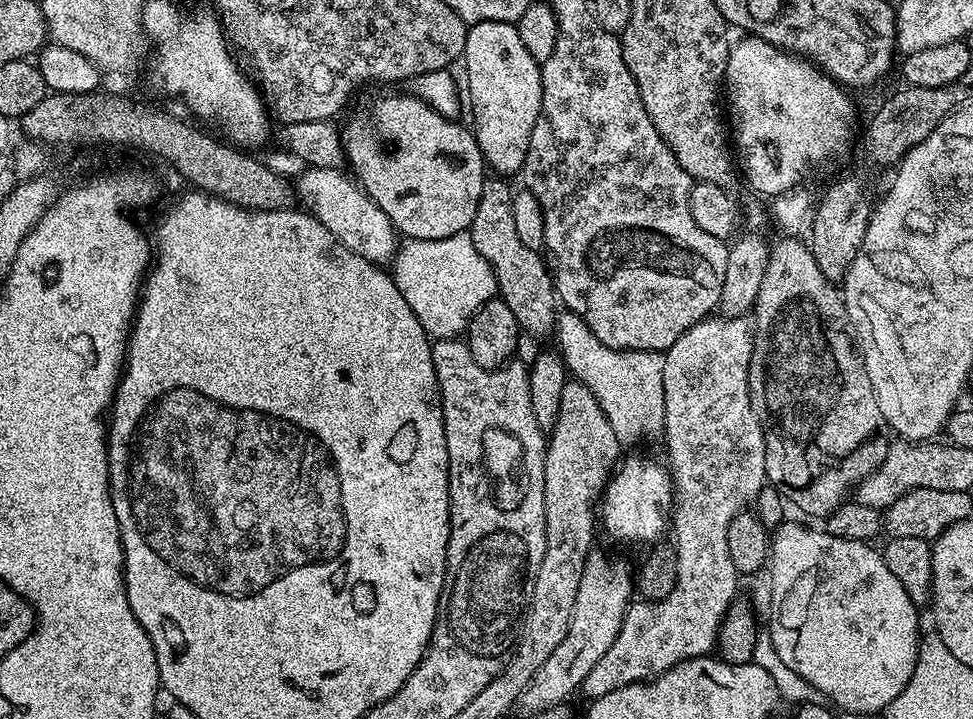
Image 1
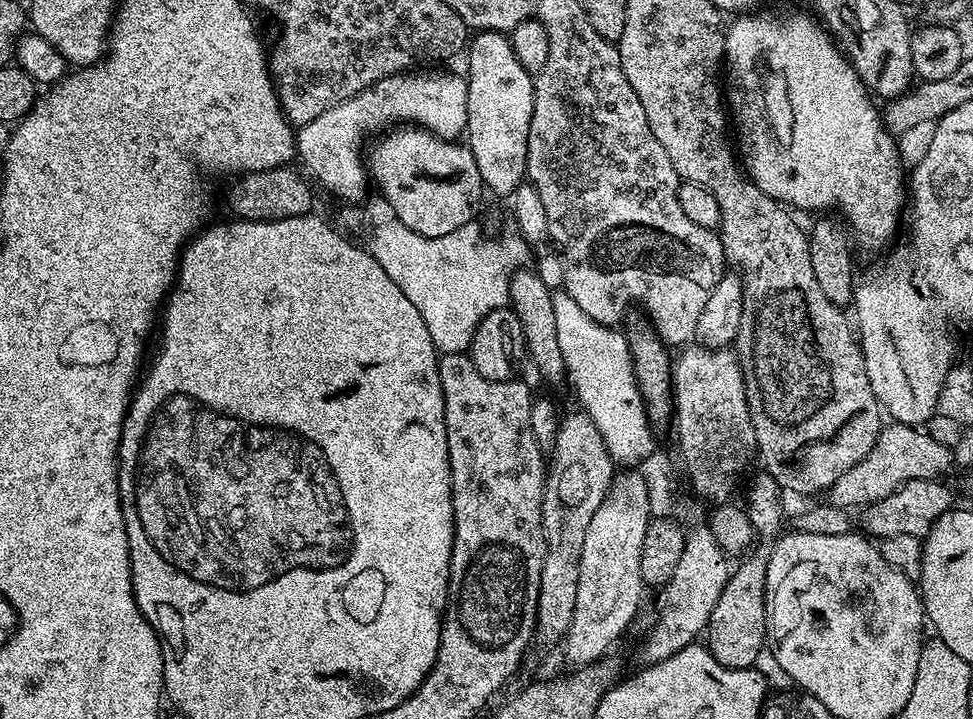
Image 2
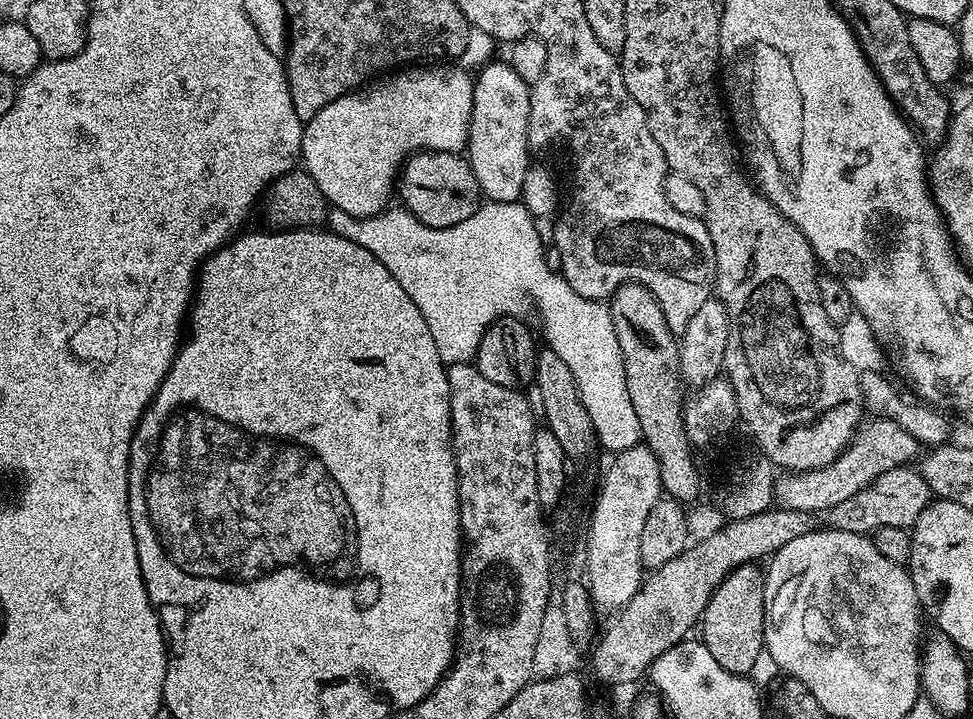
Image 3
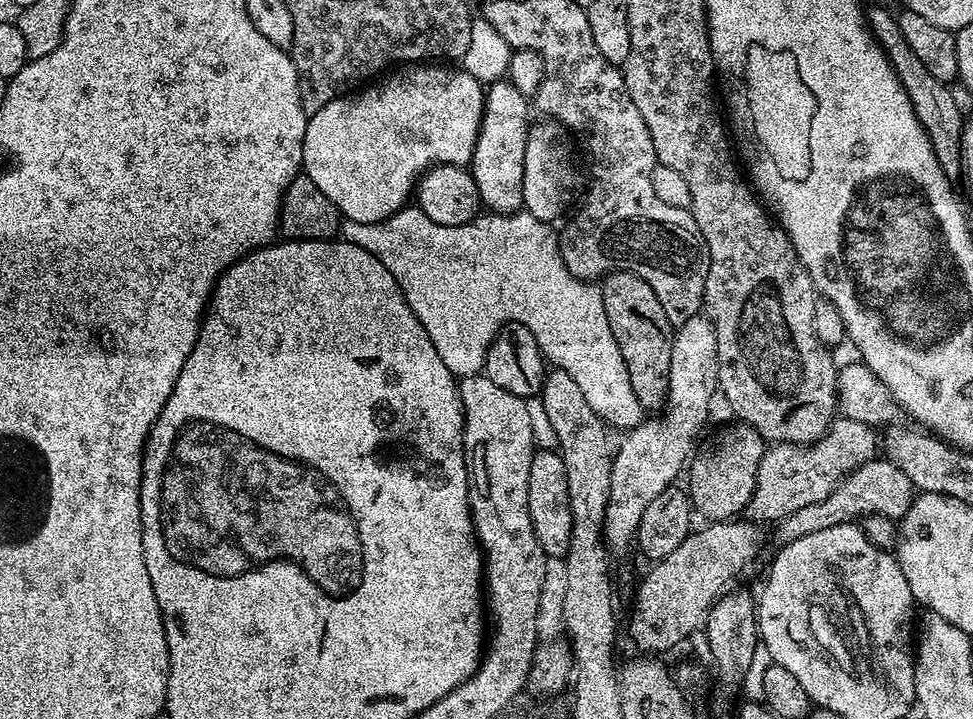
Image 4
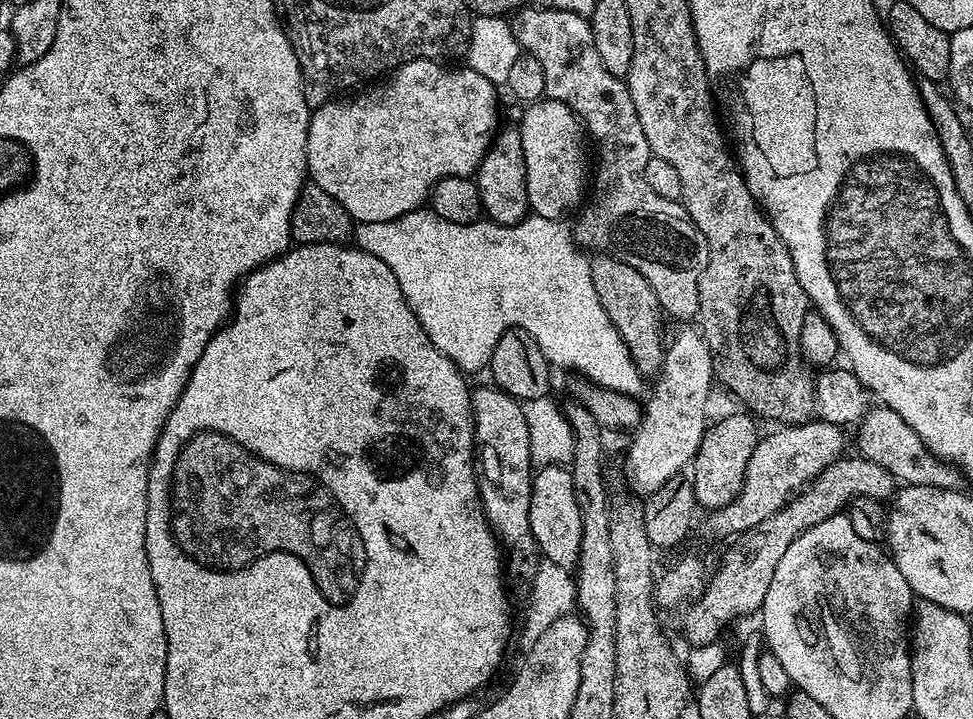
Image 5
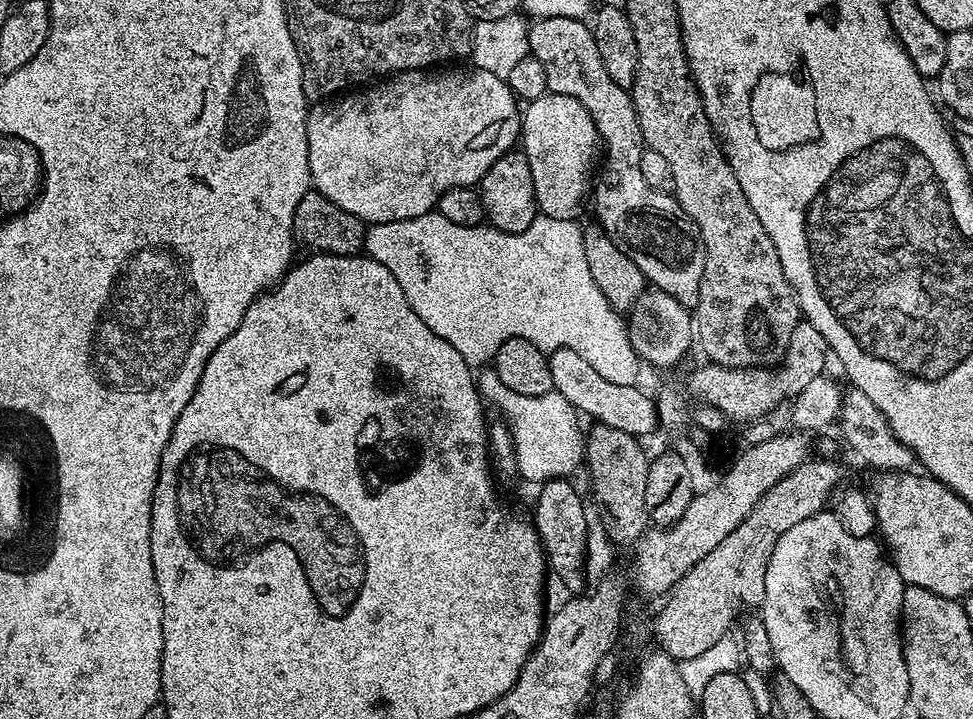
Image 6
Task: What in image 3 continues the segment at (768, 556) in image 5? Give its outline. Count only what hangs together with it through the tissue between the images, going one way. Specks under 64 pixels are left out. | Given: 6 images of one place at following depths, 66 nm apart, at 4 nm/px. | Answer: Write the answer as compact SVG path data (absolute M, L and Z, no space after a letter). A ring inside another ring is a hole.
M905 466L886 470L886 474L882 474L868 488L858 490L854 498L838 502L838 506L828 511L826 520L831 527L843 532L871 534L886 526L911 530L920 520L922 510L926 510L933 499L934 495L919 471L915 467Z

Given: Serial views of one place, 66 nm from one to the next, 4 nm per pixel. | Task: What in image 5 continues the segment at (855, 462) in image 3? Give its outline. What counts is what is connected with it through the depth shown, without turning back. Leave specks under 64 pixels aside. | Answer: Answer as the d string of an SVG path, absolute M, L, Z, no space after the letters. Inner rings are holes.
M817 419L815 422L780 426L777 429L777 432L758 440L746 466L744 484L737 496L728 505L717 508L708 516L710 531L731 538L751 532L754 526L758 526L758 522L766 522L770 514L778 514L778 510L782 510L782 506L786 506L797 492L807 488L822 474L822 470L826 470L826 466L845 455L846 432L838 425Z

